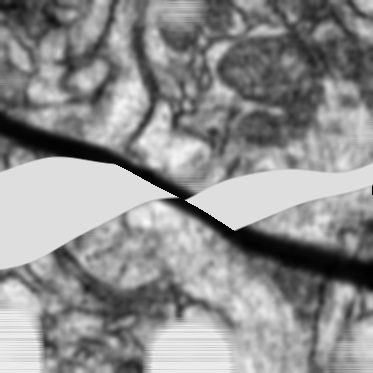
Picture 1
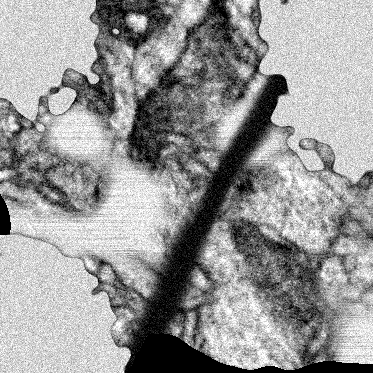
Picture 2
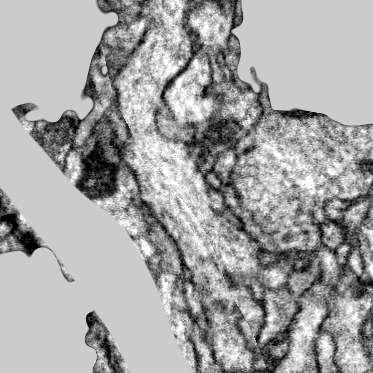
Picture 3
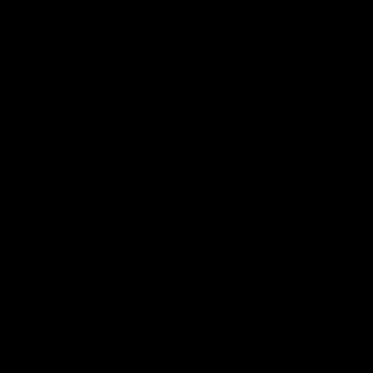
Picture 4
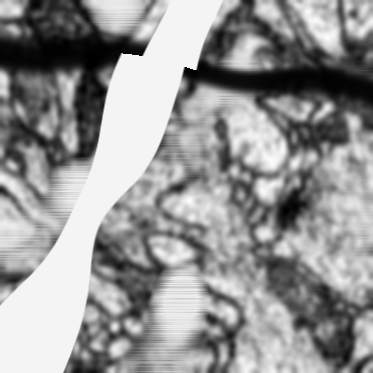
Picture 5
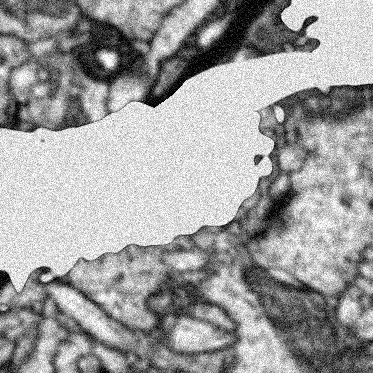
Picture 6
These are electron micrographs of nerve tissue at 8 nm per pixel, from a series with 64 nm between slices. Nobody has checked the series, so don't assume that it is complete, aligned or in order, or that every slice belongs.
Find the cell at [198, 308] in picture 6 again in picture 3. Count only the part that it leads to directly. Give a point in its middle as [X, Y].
[185, 297]

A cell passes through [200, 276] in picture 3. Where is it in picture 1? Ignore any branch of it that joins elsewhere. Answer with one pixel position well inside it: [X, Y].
[273, 313]

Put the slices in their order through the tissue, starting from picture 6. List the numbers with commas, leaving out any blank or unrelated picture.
6, 2, 5, 1, 3

